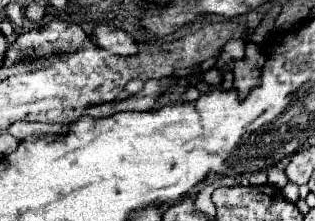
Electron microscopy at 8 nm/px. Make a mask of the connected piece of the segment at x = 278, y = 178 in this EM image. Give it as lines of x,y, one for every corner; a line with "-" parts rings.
273,165
273,167
267,171
269,183
273,183
273,185
277,185
277,187
283,187
283,185
287,185
287,177
285,177
285,173
283,173
281,169
283,169
281,165

